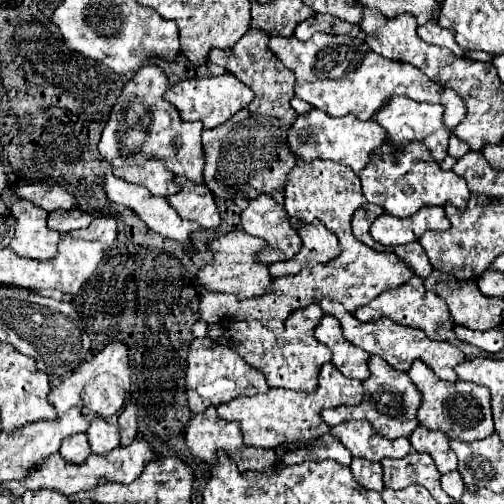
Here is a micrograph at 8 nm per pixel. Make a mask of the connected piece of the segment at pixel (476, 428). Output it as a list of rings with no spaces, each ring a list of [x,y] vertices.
[[[414,360],[408,370],[410,380],[422,392],[422,402],[418,408],[418,422],[428,430],[440,430],[446,436],[462,442],[482,440],[494,434],[494,422],[490,414],[490,392],[484,386],[472,382],[446,382],[440,380],[422,360]]]

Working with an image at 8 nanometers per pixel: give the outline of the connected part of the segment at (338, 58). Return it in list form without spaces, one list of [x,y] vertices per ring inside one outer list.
[[[318,32],[304,42],[296,36],[270,36],[268,46],[274,56],[278,56],[278,60],[296,74],[296,96],[314,108],[324,110],[328,116],[354,114],[360,120],[368,120],[384,104],[384,100],[390,100],[396,94],[408,96],[416,102],[442,104],[444,124],[450,132],[454,132],[466,116],[466,104],[456,92],[432,82],[412,64],[378,56],[368,48],[366,42],[354,40],[352,36],[332,36]]]

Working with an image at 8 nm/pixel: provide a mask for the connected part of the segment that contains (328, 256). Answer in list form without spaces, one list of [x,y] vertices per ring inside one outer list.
[[[322,222],[304,224],[298,228],[298,236],[302,238],[302,248],[296,254],[296,260],[302,266],[308,266],[310,262],[330,262],[340,254],[338,238],[334,232],[330,232]]]

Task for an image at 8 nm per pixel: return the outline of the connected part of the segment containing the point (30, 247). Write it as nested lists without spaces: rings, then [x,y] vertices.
[[[16,200],[10,208],[16,218],[16,234],[10,242],[10,248],[22,256],[32,260],[50,260],[58,254],[60,234],[48,230],[46,212],[42,208],[34,208],[28,200]]]

